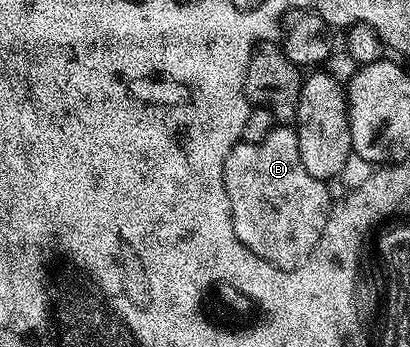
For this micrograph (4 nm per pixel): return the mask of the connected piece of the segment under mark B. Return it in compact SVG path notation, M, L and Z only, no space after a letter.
M276 127L261 143L240 141L229 151L223 174L237 239L253 255L279 269L293 270L306 265L325 231L333 196L327 190L328 182L305 171L298 132L291 127Z

